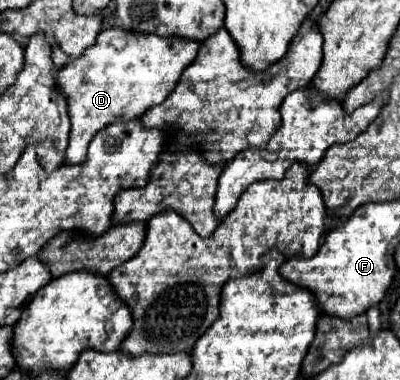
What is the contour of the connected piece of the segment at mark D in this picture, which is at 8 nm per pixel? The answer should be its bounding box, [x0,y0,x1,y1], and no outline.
[58,25,200,165]

